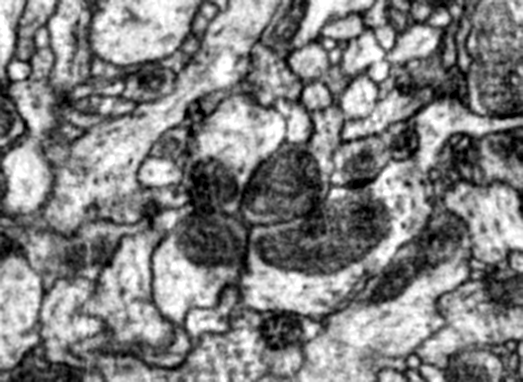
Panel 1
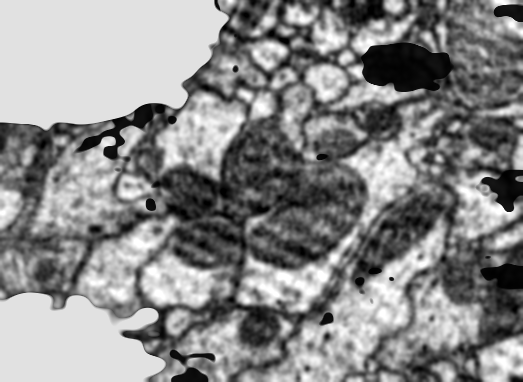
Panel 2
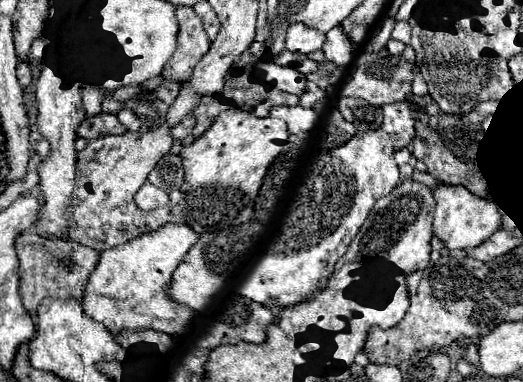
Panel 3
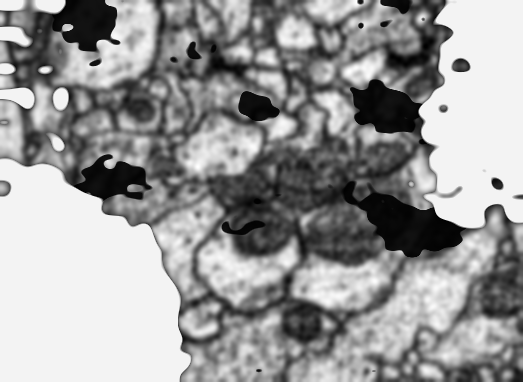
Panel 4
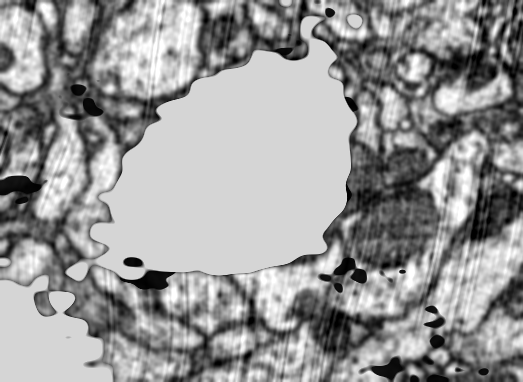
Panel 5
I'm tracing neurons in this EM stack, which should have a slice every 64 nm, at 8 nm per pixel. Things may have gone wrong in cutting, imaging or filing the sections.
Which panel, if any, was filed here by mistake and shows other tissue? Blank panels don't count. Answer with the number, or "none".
none

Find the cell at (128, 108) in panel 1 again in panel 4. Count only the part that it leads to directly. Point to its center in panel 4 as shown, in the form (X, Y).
(99, 120)

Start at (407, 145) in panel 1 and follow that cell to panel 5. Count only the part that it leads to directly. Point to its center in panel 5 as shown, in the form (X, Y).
(441, 129)

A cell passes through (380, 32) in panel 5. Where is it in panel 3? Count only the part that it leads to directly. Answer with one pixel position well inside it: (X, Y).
(341, 51)

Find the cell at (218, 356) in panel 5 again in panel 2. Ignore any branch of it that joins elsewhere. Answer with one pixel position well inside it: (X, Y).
(177, 322)

